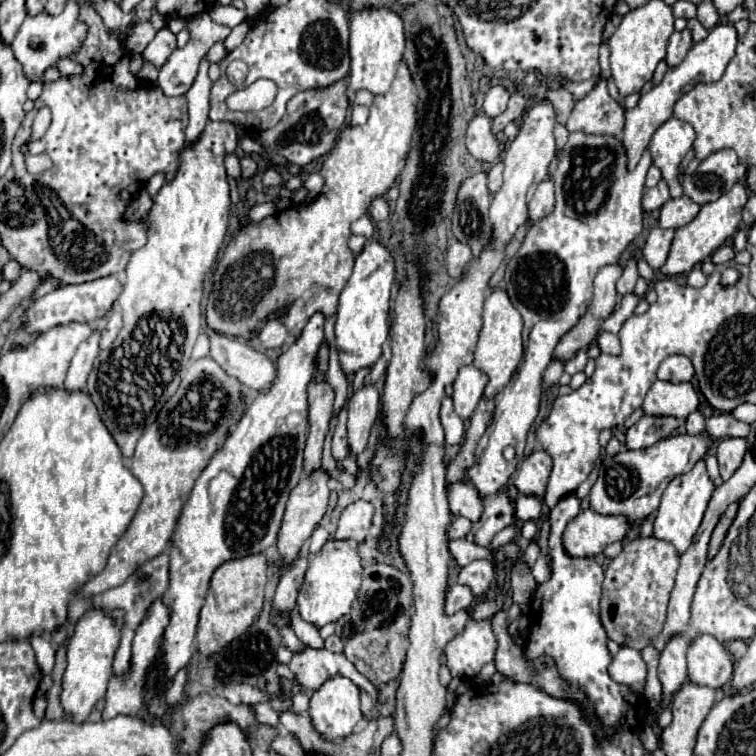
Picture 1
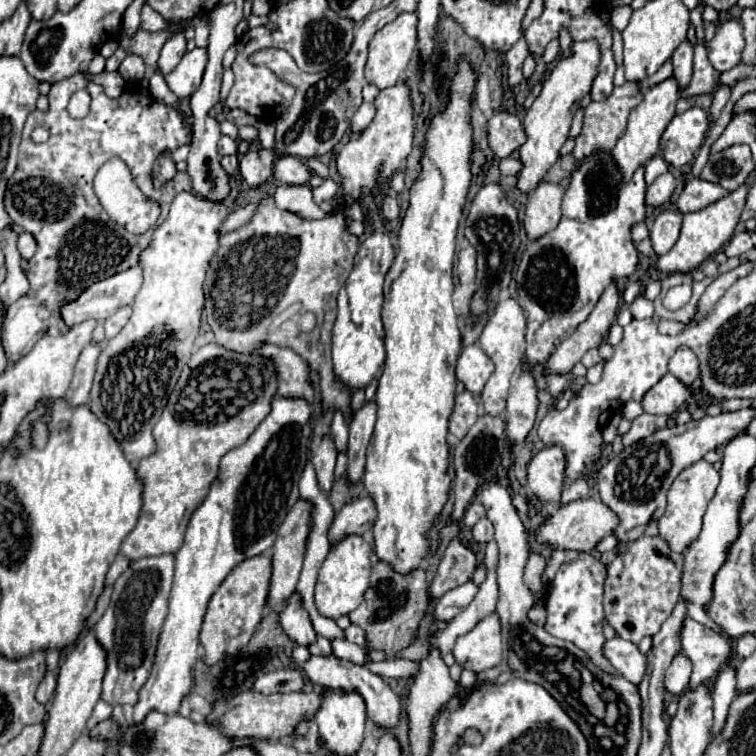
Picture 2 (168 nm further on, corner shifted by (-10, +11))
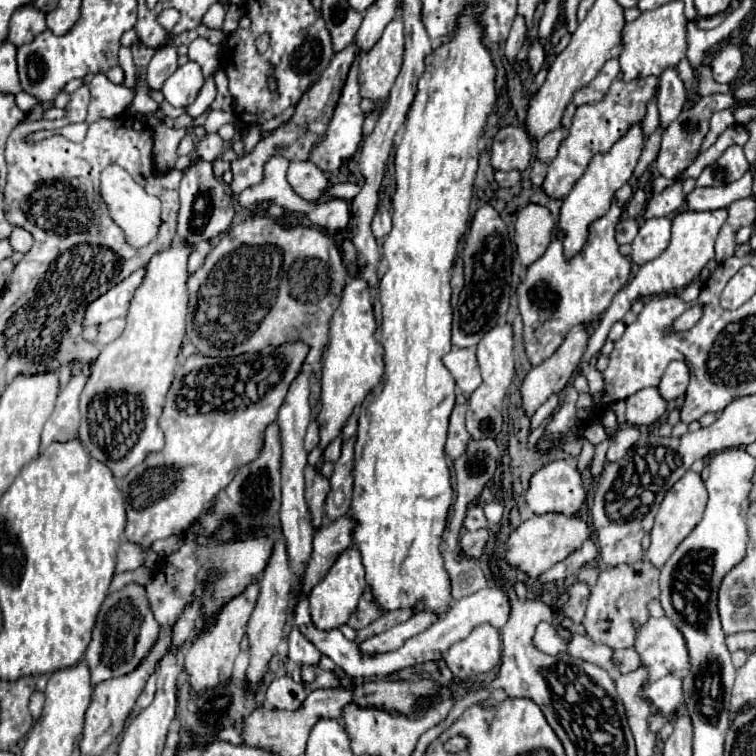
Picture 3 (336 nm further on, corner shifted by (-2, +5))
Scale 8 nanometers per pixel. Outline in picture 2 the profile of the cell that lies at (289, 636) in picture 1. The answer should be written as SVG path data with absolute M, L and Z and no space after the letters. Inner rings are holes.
M317 637L317 641L309 645L309 651L311 651L313 655L331 655L329 639L325 639L325 637Z

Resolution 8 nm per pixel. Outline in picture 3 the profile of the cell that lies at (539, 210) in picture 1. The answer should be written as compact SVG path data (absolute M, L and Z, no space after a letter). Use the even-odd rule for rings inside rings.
M529 203L517 213L515 245L523 267L529 267L531 263L535 263L535 259L539 259L543 251L549 247L553 225L555 225L555 219L541 205Z

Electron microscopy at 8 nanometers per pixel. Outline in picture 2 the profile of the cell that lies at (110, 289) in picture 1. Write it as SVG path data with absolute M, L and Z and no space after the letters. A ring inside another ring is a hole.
M141 267L119 271L87 287L75 301L65 303L61 309L61 317L67 325L83 323L85 319L105 321L119 307L133 303L141 283L143 283Z

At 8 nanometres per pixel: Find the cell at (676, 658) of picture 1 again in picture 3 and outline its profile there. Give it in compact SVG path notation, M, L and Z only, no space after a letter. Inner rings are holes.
M665 675L663 679L649 685L645 697L663 717L669 717L683 703L681 679L675 675Z

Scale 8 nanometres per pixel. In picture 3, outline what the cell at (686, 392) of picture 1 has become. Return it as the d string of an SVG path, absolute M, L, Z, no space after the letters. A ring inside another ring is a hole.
M647 387L633 393L625 403L627 403L625 411L627 423L635 427L651 425L667 411L667 401L659 395L655 387Z

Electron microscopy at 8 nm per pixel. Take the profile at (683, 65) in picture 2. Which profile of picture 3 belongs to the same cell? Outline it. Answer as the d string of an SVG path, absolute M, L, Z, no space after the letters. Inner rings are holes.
M667 69L661 75L659 93L657 93L661 131L665 131L669 127L669 123L681 113L685 103L687 103L687 93L685 93L685 87L683 87L683 81L679 79L675 69Z

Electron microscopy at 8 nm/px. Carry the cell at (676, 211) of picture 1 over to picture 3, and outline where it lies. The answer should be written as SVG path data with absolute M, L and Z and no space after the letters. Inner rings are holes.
M749 169L741 179L721 185L721 187L695 187L687 195L687 207L693 211L713 211L727 209L733 201L751 197L753 185L753 169Z

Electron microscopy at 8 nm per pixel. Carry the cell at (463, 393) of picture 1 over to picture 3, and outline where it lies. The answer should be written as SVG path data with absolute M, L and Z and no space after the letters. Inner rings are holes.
M453 349L443 357L443 363L447 365L457 387L465 395L471 395L481 385L475 349Z

